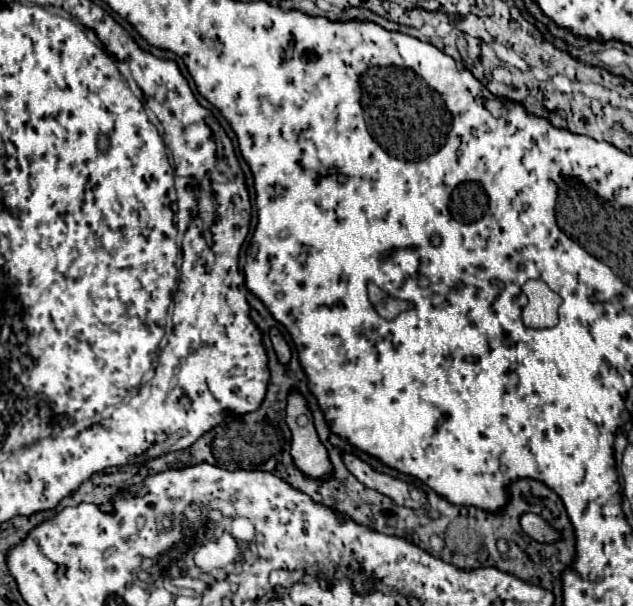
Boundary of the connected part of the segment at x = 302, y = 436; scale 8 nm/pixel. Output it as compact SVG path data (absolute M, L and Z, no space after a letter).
M291 393L287 401L287 425L291 429L291 457L305 477L329 479L333 477L333 465L327 449L317 437L313 417L299 393Z

